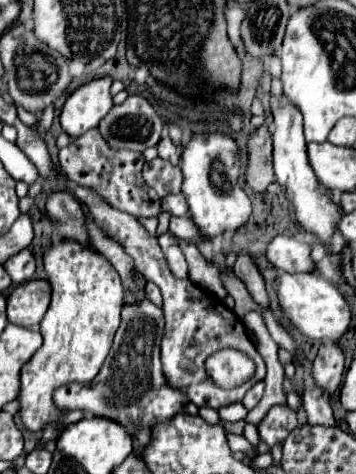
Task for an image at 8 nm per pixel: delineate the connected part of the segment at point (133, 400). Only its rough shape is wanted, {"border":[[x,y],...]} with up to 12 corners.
{"border":[[125,302],[91,384],[55,390],[59,410],[153,428],[185,412],[163,374],[163,312]]}

